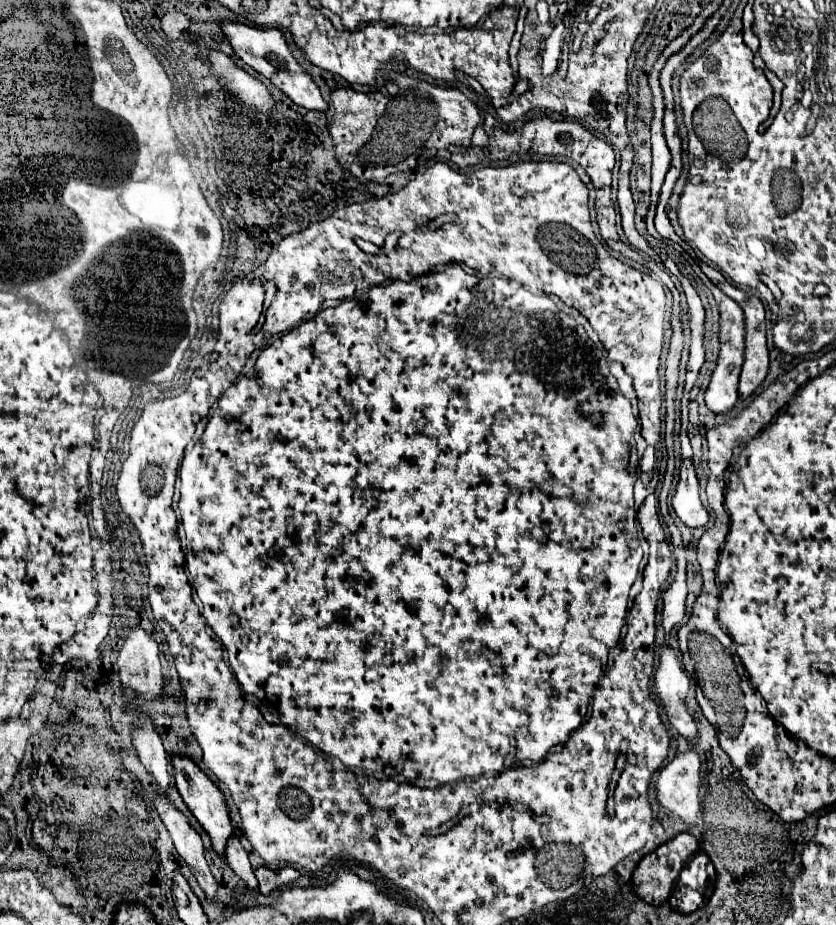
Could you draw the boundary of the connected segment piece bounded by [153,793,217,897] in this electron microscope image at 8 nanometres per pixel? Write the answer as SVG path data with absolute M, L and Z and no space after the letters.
M165 793L157 795L153 799L153 803L155 803L155 809L157 809L163 825L167 827L167 831L175 843L177 853L187 861L187 865L191 867L201 889L207 893L207 897L215 897L217 881L213 879L209 865L205 861L201 835L189 825L189 819L167 799Z

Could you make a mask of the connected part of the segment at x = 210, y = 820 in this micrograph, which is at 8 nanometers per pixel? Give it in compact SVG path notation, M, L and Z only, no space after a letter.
M173 755L173 767L175 767L175 781L177 781L177 789L183 797L183 801L187 803L189 811L199 819L199 823L203 825L203 829L209 833L213 847L219 855L223 855L223 849L227 845L227 837L233 833L231 827L231 819L229 819L229 811L225 805L225 797L223 793L217 789L217 785L195 765L195 761L191 761L185 755Z

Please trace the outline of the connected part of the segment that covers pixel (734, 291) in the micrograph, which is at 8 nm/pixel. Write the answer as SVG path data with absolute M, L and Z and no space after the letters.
M721 275L721 289L741 305L745 315L745 363L739 381L739 397L749 397L765 379L769 369L769 349L765 339L765 309L763 303L737 287L727 285Z

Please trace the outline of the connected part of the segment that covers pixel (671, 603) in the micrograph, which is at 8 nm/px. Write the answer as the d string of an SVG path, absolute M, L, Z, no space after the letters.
M677 567L675 581L663 592L662 626L665 633L683 621L686 615L686 597L685 567Z

